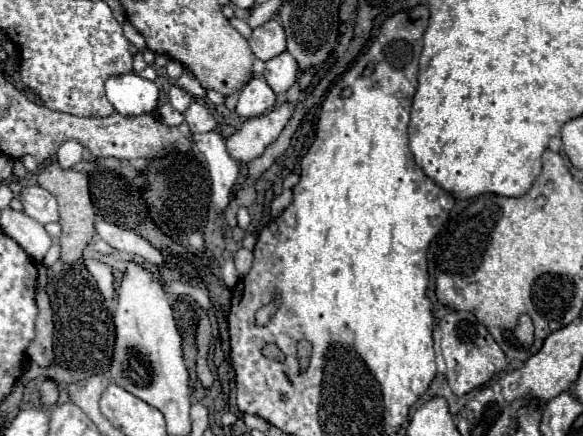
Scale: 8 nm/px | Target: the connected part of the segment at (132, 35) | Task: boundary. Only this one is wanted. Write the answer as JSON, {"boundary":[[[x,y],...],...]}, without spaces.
{"boundary":[[[128,21],[124,23],[124,37],[126,37],[136,49],[140,49],[140,53],[146,49],[146,45],[144,45],[144,37],[142,37],[142,35],[140,35]]]}

